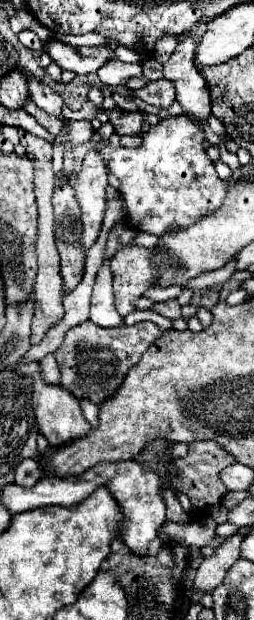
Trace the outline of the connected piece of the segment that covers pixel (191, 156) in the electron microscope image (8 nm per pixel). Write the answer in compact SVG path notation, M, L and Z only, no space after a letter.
M182 114L164 118L158 126L152 126L148 132L144 132L140 148L130 150L120 146L112 150L108 170L116 174L120 180L120 196L126 202L126 216L132 226L148 234L164 234L168 228L172 228L172 224L188 226L192 220L212 214L214 210L220 208L222 200L226 198L226 182L222 182L216 176L214 164L210 162L202 146L202 140L204 140L202 126Z

